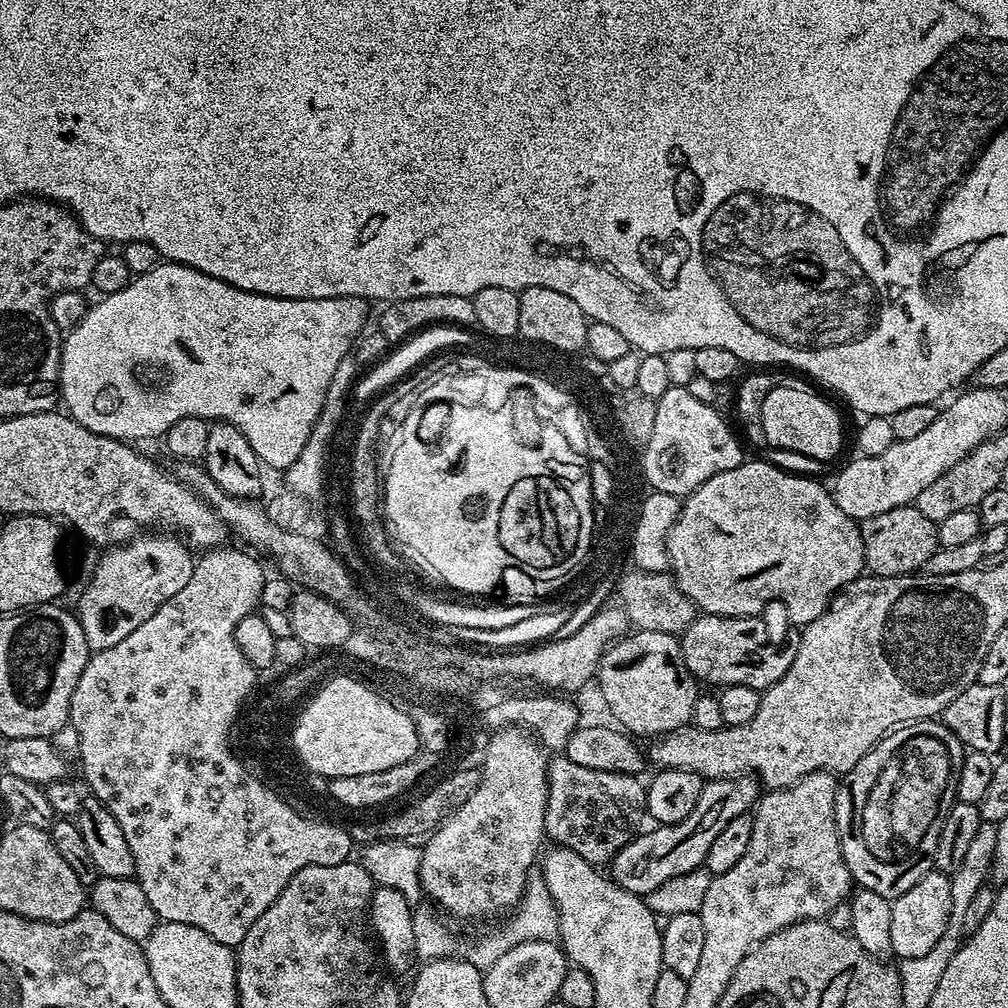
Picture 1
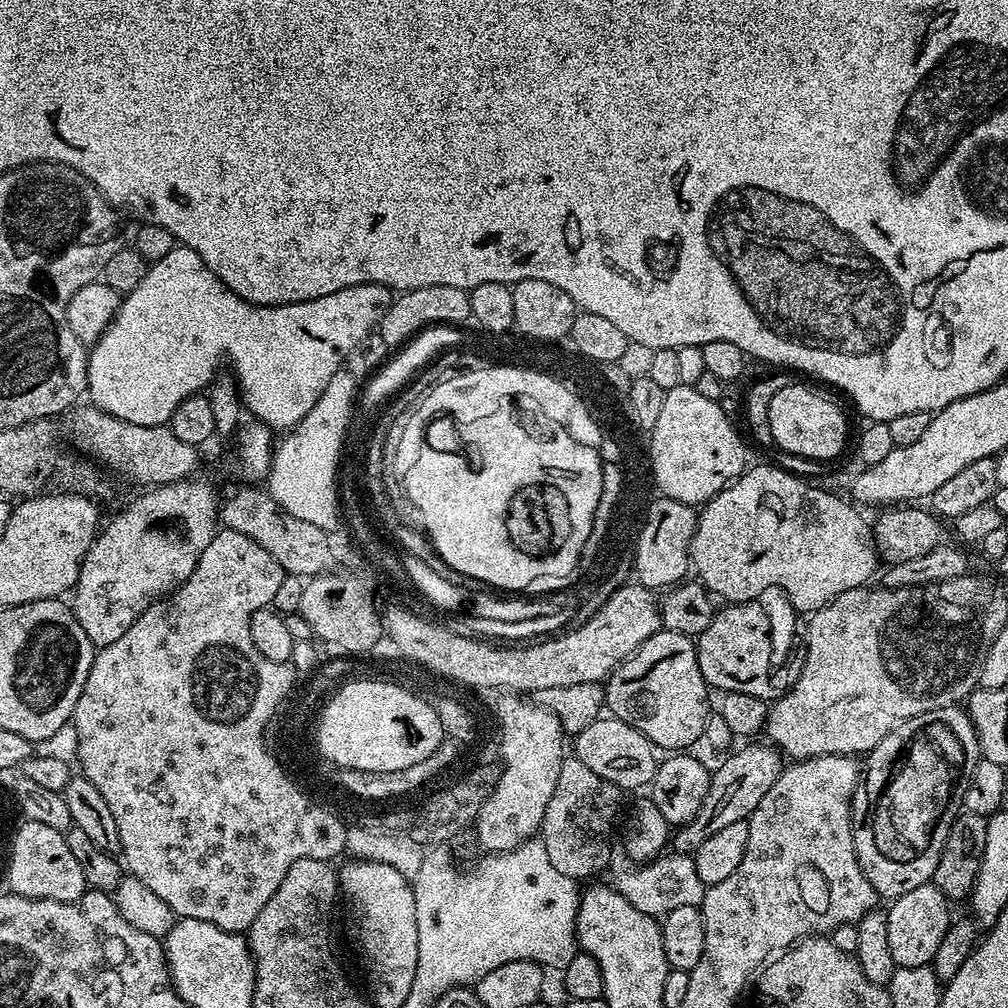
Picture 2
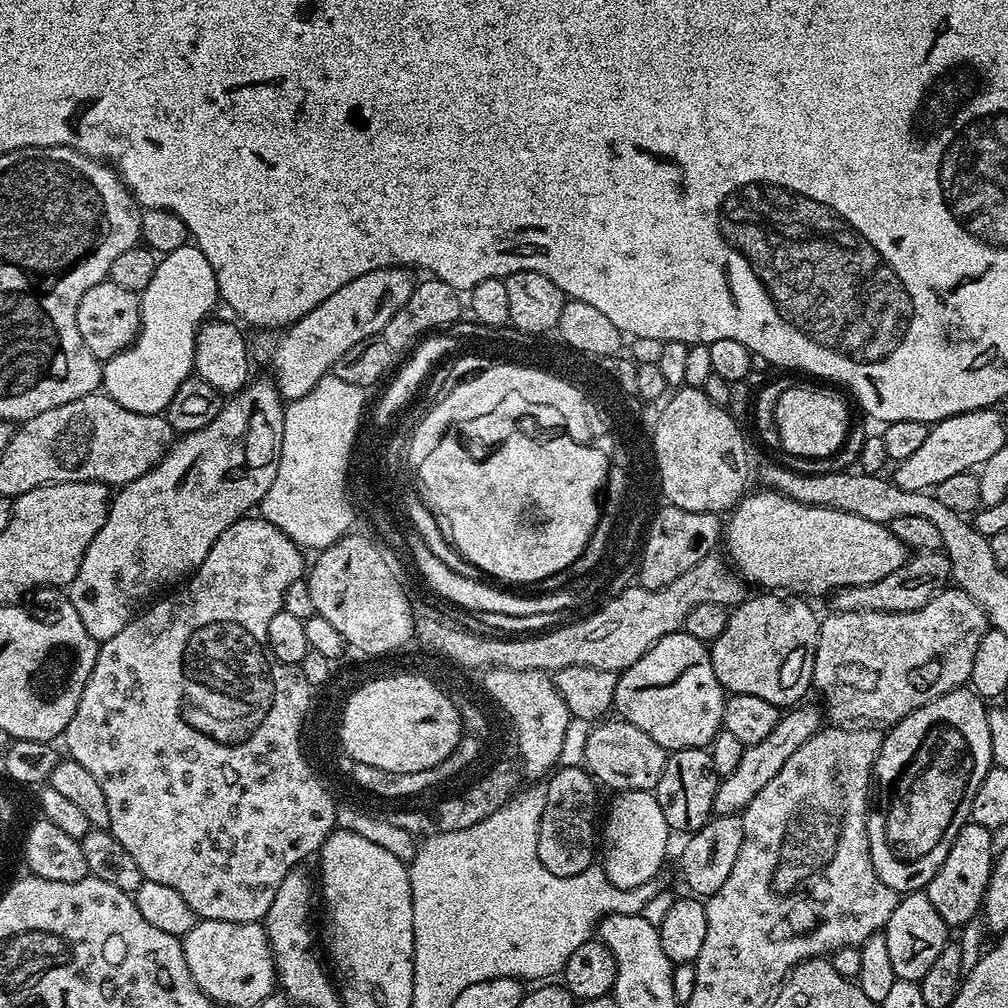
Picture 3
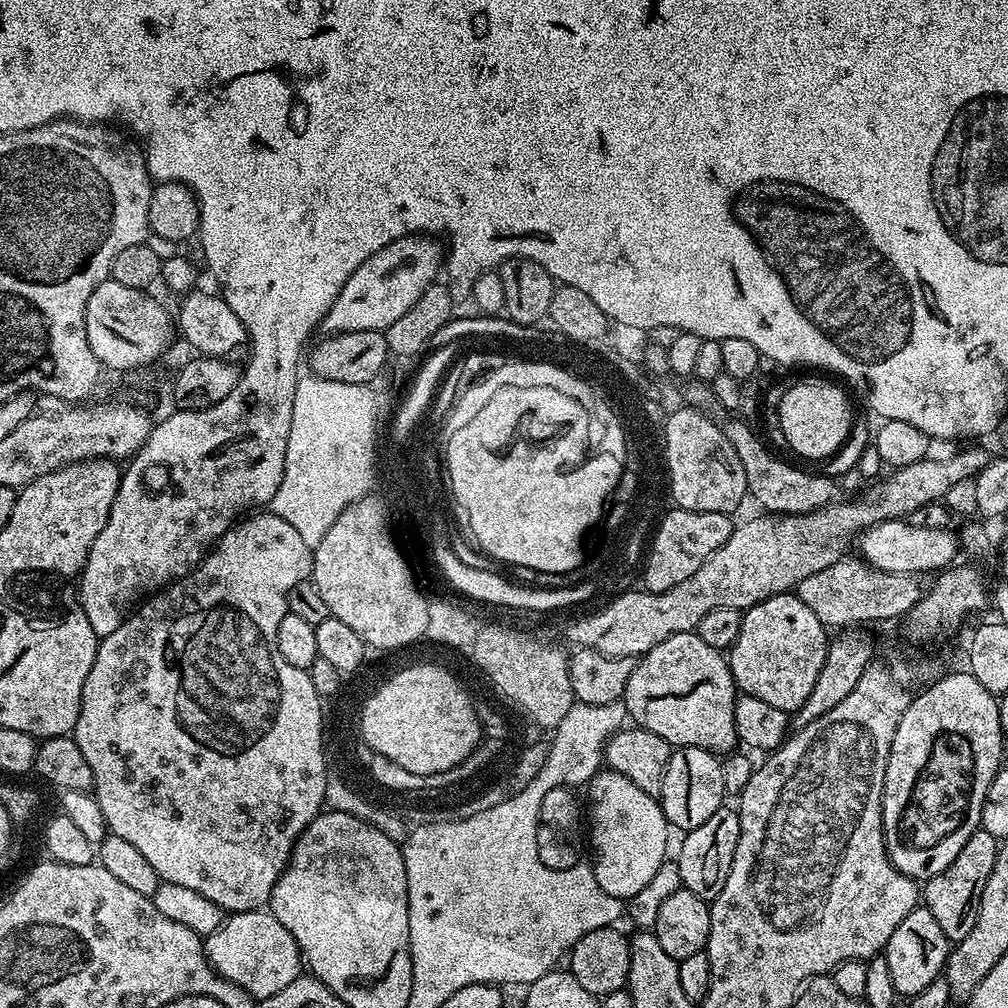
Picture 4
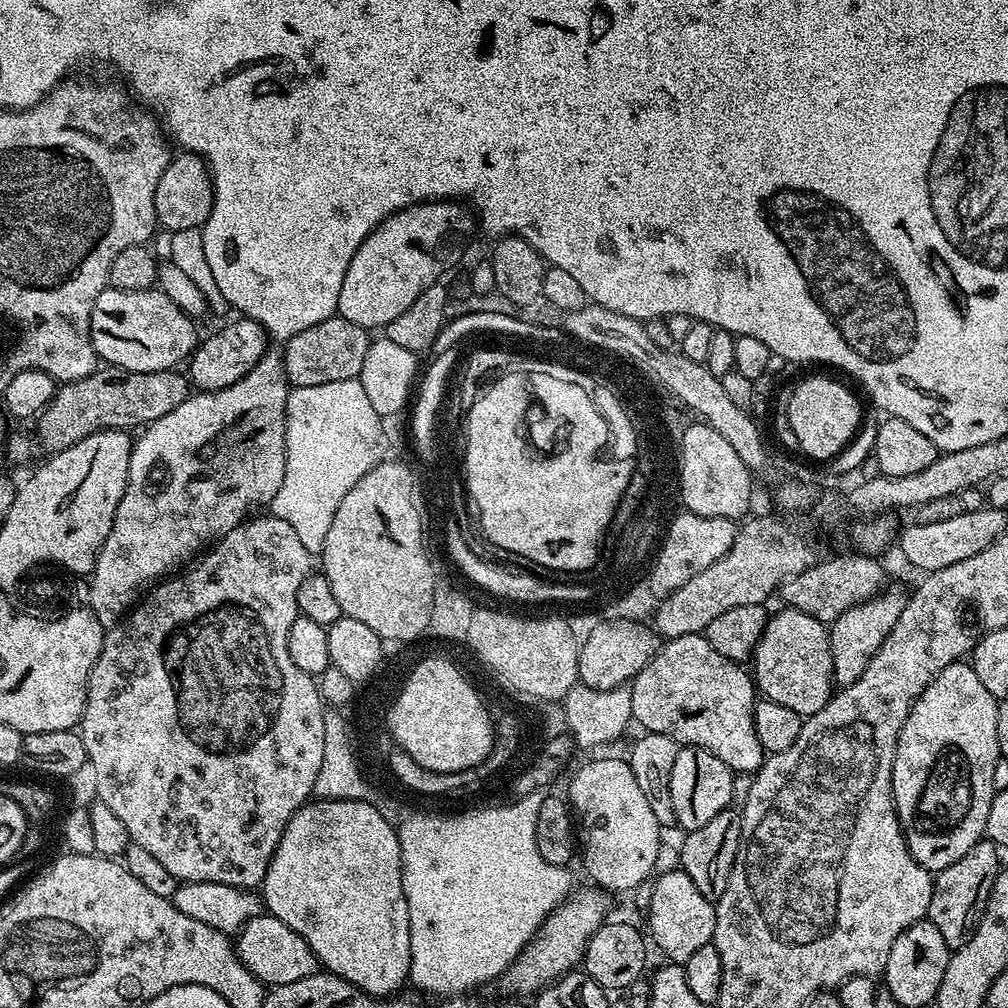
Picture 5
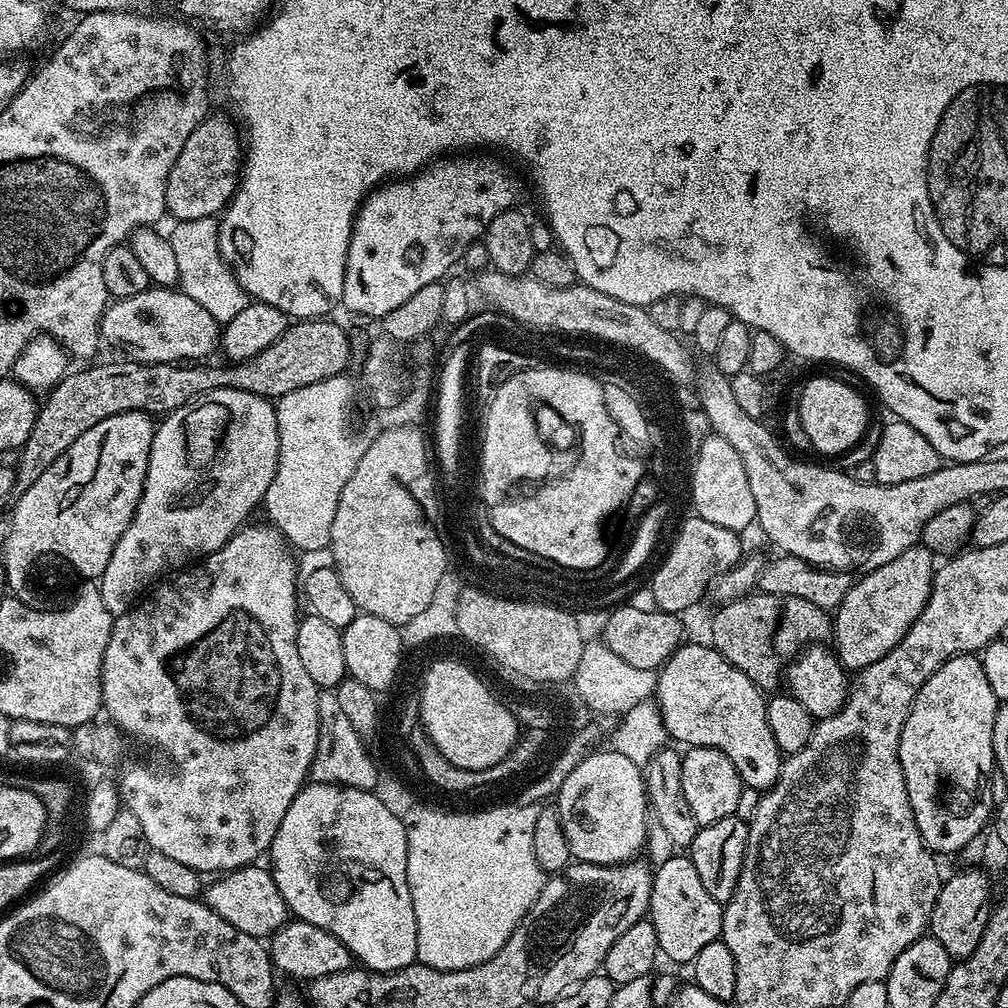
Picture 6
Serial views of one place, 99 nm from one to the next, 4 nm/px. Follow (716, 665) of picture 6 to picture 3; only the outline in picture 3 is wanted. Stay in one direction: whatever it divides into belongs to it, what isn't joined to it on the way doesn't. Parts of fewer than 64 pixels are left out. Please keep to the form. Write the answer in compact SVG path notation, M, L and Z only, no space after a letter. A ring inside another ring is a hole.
M683 630L662 638L653 648L646 650L638 662L619 673L614 690L615 711L638 726L638 730L650 734L650 738L669 753L687 748L708 748L712 739L722 731L725 699L724 687L718 682L718 674L714 674L709 645Z

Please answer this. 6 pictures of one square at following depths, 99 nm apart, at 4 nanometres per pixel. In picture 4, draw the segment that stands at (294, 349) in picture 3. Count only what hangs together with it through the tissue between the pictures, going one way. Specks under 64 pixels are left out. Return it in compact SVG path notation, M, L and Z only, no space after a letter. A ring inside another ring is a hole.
M409 234L382 246L378 254L370 254L354 274L342 286L334 306L330 306L327 316L322 321L325 333L353 332L354 330L374 330L383 332L422 295L431 284L437 283L446 252L439 239L428 234Z

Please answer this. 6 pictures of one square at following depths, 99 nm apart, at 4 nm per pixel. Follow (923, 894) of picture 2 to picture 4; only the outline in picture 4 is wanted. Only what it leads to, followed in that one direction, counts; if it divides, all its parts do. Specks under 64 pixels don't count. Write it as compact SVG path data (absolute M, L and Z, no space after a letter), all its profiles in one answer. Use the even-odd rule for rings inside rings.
M917 906L898 922L890 942L885 946L882 955L890 966L890 978L894 978L894 990L901 997L911 998L922 993L926 986L942 976L944 965L948 963L950 942L942 934L942 926L934 919L934 914L923 906Z

